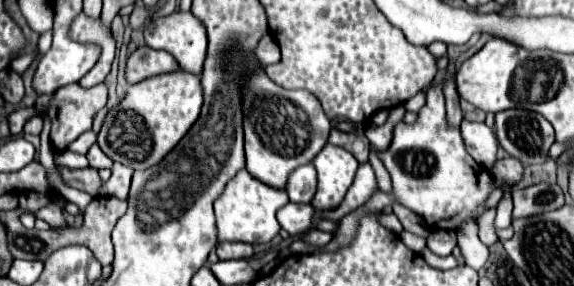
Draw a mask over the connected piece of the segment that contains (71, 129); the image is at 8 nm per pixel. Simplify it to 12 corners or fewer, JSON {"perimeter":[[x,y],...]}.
{"perimeter":[[77,83],[53,93],[51,145],[65,147],[91,129],[107,85]]}

